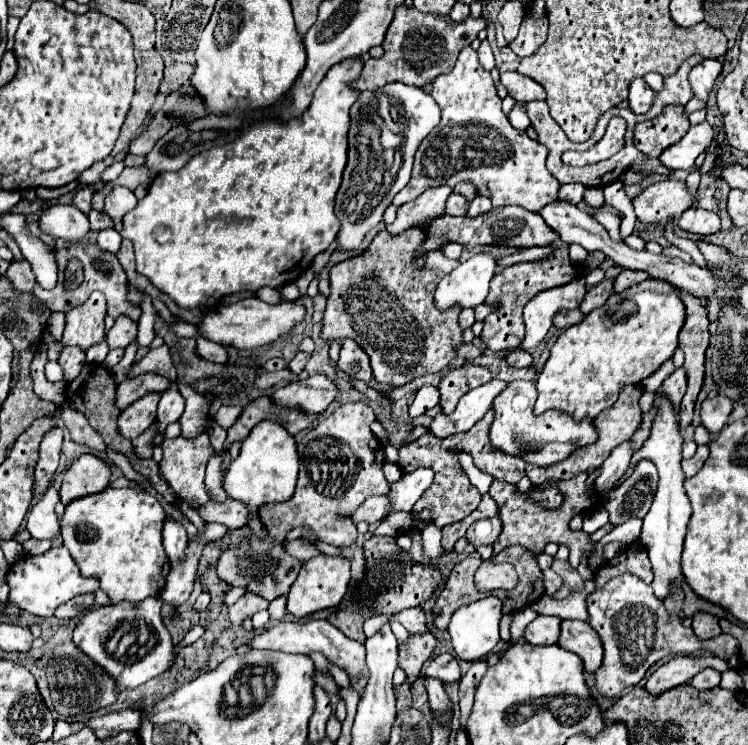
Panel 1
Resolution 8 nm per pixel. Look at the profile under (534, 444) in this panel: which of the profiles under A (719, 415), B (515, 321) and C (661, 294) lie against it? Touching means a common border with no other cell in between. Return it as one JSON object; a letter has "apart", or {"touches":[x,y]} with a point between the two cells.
{"A":"apart","B":"apart","C":{"touches":[575,417]}}

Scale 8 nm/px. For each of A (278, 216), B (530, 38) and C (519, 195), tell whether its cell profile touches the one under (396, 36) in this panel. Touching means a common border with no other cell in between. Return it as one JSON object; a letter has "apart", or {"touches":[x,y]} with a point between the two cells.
{"A":{"touches":[355,79]},"B":"apart","C":{"touches":[454,63]}}

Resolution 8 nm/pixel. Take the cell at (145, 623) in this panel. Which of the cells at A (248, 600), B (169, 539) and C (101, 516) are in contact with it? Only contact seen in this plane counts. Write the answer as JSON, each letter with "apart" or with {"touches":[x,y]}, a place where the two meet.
{"A":"apart","B":"apart","C":{"touches":[133,604]}}

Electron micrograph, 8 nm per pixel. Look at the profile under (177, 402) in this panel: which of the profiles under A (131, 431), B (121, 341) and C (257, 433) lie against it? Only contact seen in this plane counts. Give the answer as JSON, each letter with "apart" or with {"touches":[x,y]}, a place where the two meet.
{"A":{"touches":[156,409]},"B":"apart","C":"apart"}

